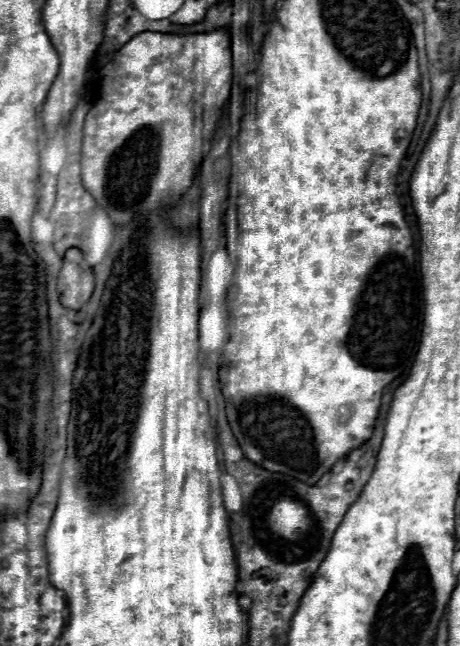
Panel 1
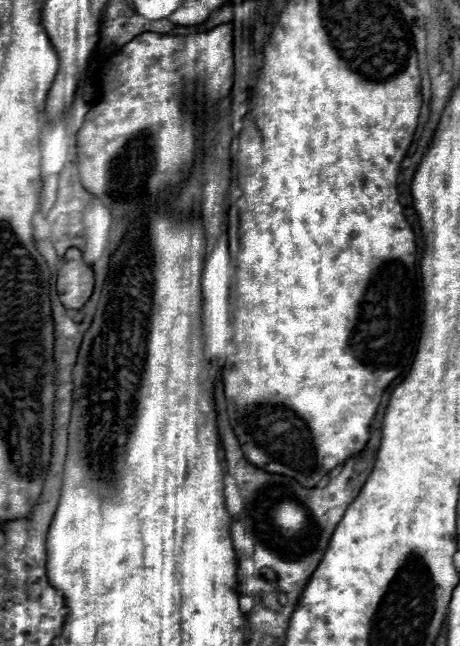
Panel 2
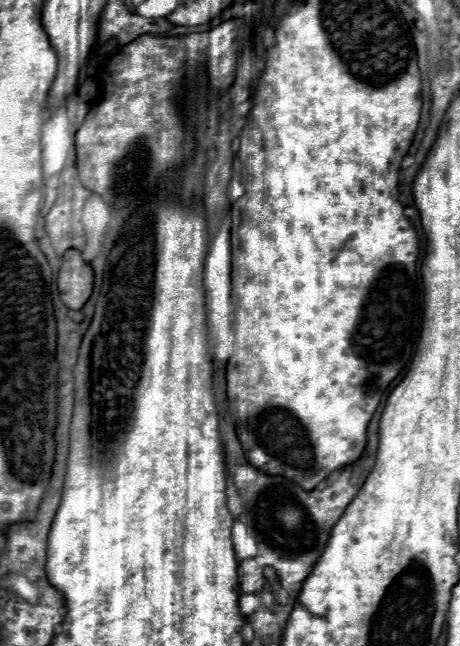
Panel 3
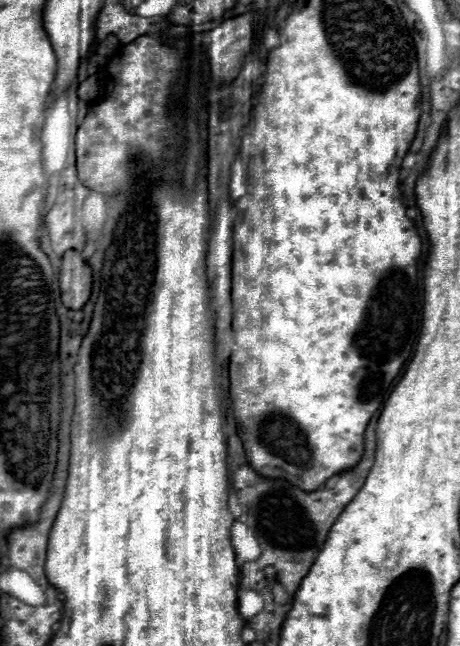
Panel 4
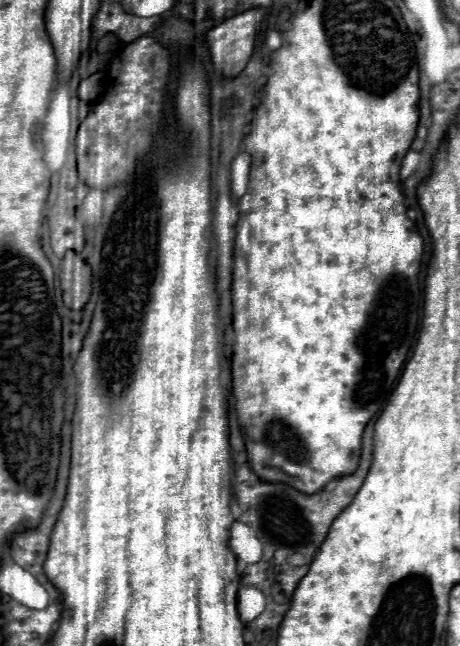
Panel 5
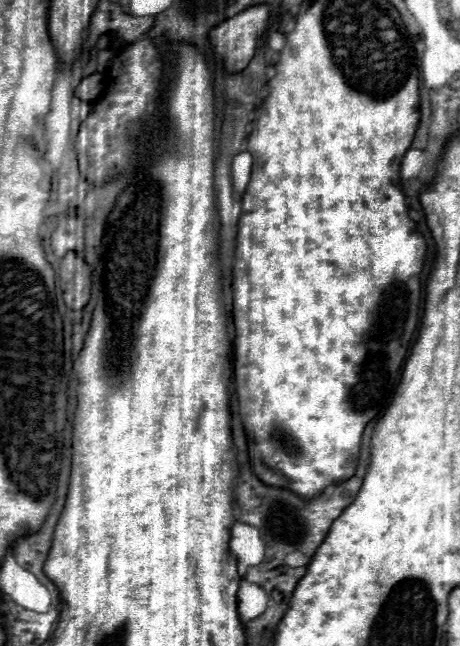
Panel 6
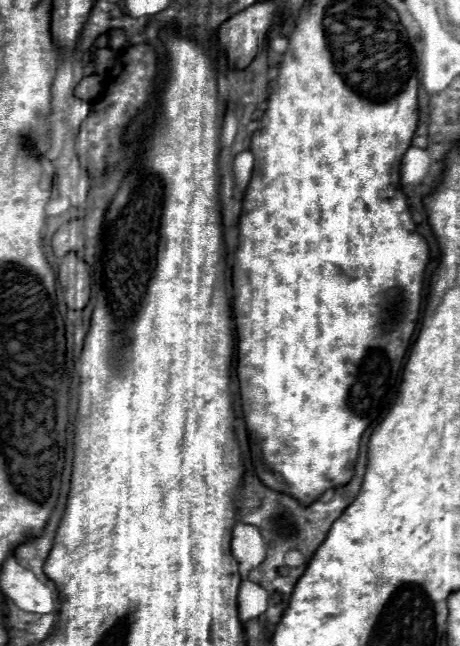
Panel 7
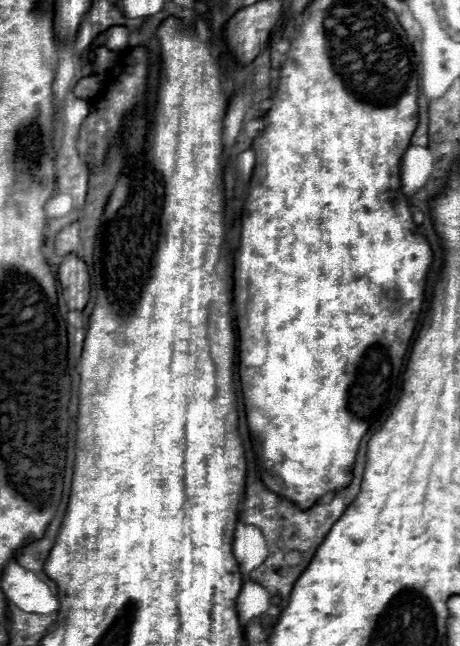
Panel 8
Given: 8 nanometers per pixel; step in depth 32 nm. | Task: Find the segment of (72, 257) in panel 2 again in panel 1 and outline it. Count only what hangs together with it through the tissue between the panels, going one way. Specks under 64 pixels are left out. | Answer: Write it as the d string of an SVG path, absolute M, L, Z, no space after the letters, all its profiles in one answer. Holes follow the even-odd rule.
M70 248L58 276L60 302L66 308L80 310L94 290L94 274L78 248Z

